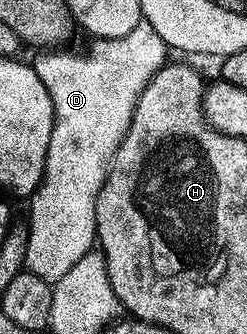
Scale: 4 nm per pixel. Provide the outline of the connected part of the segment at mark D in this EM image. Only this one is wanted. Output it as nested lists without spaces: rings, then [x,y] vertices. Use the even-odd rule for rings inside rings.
[[[145,20],[133,27],[128,34],[116,39],[101,38],[95,39],[93,46],[88,56],[82,58],[74,54],[62,54],[60,50],[50,50],[38,54],[38,58],[32,62],[32,67],[36,70],[37,77],[44,82],[45,89],[48,90],[49,97],[52,98],[54,125],[52,126],[52,138],[48,142],[48,154],[46,155],[46,165],[42,170],[42,180],[39,181],[38,187],[34,189],[29,197],[30,203],[30,220],[28,220],[29,234],[27,240],[27,252],[25,267],[32,274],[44,276],[47,278],[53,277],[55,274],[61,273],[63,270],[70,268],[80,260],[85,252],[91,251],[96,244],[96,198],[100,194],[100,190],[104,186],[107,174],[110,173],[110,165],[114,163],[114,155],[116,150],[122,145],[122,139],[126,137],[126,132],[130,128],[130,123],[134,117],[136,102],[139,100],[140,94],[146,88],[148,82],[154,77],[155,73],[162,67],[165,67],[168,53],[168,46],[160,34],[152,25]]]

